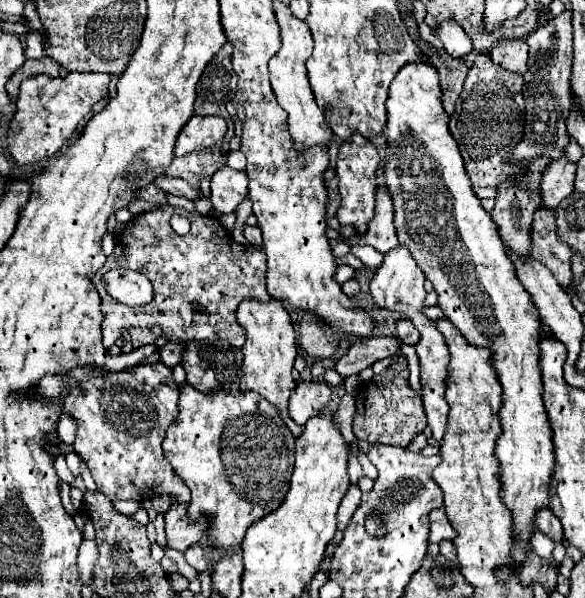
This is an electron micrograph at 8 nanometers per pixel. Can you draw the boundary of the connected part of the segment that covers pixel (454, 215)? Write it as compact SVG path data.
M413 62L413 64L405 64L397 76L393 78L391 86L389 86L389 98L387 98L387 124L383 128L383 134L387 138L387 148L385 148L385 170L383 170L383 176L385 176L385 184L387 184L387 190L393 198L393 206L395 206L395 230L397 230L397 238L399 238L399 244L405 246L413 260L417 262L417 266L423 270L423 274L427 276L427 280L433 284L437 296L439 296L439 308L443 310L443 314L453 322L453 326L457 326L457 330L465 336L465 340L469 340L471 346L477 346L477 348L487 348L491 350L491 366L493 370L497 372L497 378L499 378L499 384L503 388L503 408L501 408L501 426L503 426L503 434L499 436L497 440L497 458L501 460L501 468L505 468L505 476L501 480L505 480L505 488L501 490L501 496L505 496L505 504L509 504L509 508L513 508L513 520L517 524L517 542L527 542L529 540L529 532L535 528L535 512L539 508L545 508L549 506L549 480L551 480L551 472L553 472L553 464L555 464L555 456L553 456L553 442L551 442L551 426L547 422L547 410L543 408L543 400L541 400L541 392L543 392L543 384L541 384L541 368L539 368L539 336L541 336L541 320L537 316L537 308L533 308L533 300L529 300L529 292L525 292L525 288L521 288L521 282L517 280L517 274L515 274L515 268L513 268L513 262L509 260L507 252L505 252L505 246L497 234L497 226L495 222L491 220L491 216L483 210L481 206L481 200L473 194L471 190L471 182L465 174L465 166L463 166L463 158L459 154L459 148L457 148L457 142L455 138L451 136L449 128L447 128L447 122L449 122L449 114L443 110L441 106L441 88L439 88L439 74L437 70L431 66L431 64L425 64L425 62Z

